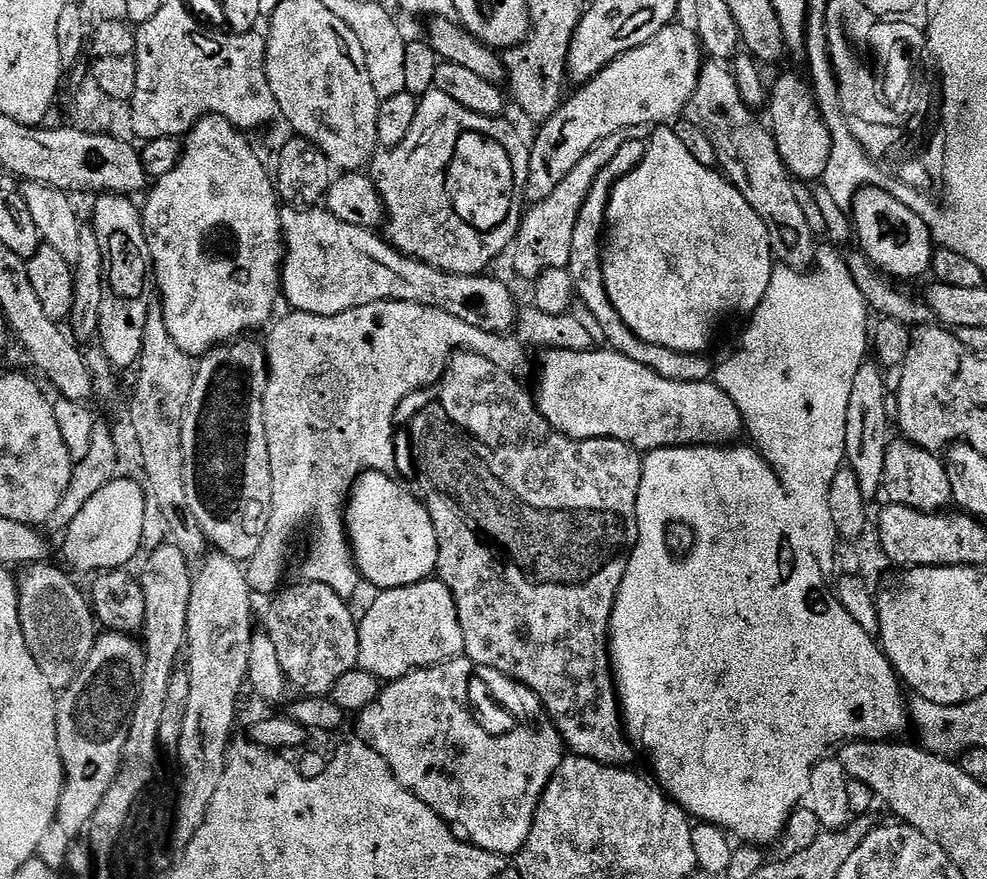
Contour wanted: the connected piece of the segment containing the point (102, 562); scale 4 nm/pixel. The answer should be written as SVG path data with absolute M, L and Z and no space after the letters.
M115 478L98 491L70 522L64 540L64 556L80 572L99 574L120 570L140 552L144 540L144 519L148 504L144 501L144 488L136 480Z

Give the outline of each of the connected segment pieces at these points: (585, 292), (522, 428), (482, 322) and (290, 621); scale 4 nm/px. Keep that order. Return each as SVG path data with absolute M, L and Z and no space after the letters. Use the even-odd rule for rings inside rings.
M625 139L614 158L596 176L585 204L581 208L577 225L574 226L573 244L567 264L570 278L573 279L573 290L578 300L594 314L600 327L602 340L608 343L605 345L611 351L622 354L626 358L634 358L634 362L638 362L642 366L654 370L654 374L662 374L662 378L670 378L674 382L711 381L714 376L714 364L707 360L709 358L707 355L666 350L666 346L654 346L654 342L646 342L642 338L638 338L638 334L634 334L634 330L630 330L630 326L626 326L626 322L622 322L618 310L614 310L614 302L610 302L610 294L606 294L606 278L602 274L602 262L604 261L602 241L606 231L608 199L612 193L612 187L643 162L645 151L645 141Z
M457 351L449 359L448 366L444 370L440 380L431 388L419 392L412 392L398 406L397 417L403 412L420 412L416 416L416 424L412 424L412 432L416 432L416 456L424 460L424 468L432 472L432 479L437 479L444 486L451 486L449 490L442 490L444 496L452 502L452 508L456 512L464 512L466 516L473 516L480 522L480 527L487 528L493 536L501 540L500 548L495 548L496 559L488 556L493 562L492 566L484 564L484 548L480 544L438 544L438 562L436 572L441 580L452 591L452 597L458 610L458 618L462 626L462 638L464 639L463 655L476 666L492 667L494 670L505 672L510 679L525 684L541 699L547 719L555 725L559 732L559 738L566 745L569 753L584 756L599 764L608 764L612 768L628 768L631 760L638 756L637 749L624 726L624 718L620 711L620 697L616 694L616 682L612 674L612 661L610 659L610 637L608 623L612 620L612 605L616 599L616 592L620 589L622 578L626 574L626 566L632 557L632 551L638 538L638 526L636 525L636 503L638 502L638 490L642 486L642 470L644 462L641 453L631 448L626 442L617 440L570 440L561 432L556 432L548 423L540 409L536 406L533 393L523 388L524 384L519 379L511 376L506 370L494 366L479 354L467 351ZM512 556L520 560L520 564L528 564L532 572L540 572L544 576L544 584L536 584L536 592L540 596L532 598L532 592L524 596L524 588L516 592L516 584L520 580L512 580Z
M289 210L282 211L281 226L284 235L284 267L282 269L282 296L285 301L289 300L292 303L291 307L298 312L305 312L306 314L314 314L315 316L333 316L334 314L342 314L346 310L354 310L358 306L370 306L377 304L383 300L397 300L398 302L414 302L422 306L430 306L442 310L446 314L454 314L455 318L460 318L463 322L468 322L472 326L478 327L480 330L488 332L496 332L508 334L513 331L515 322L517 320L518 305L516 300L512 297L512 292L500 280L495 280L494 277L488 276L492 274L477 274L475 276L463 276L462 274L454 274L453 272L443 272L429 264L423 264L420 260L415 260L412 256L403 256L397 248L393 248L388 243L387 239L380 240L375 231L367 228L359 228L356 225L347 225L346 222L339 221L338 218L332 216L331 212L327 210L299 210L300 212L289 212Z
M299 582L293 588L285 587L271 597L268 608L268 627L266 633L278 650L278 660L284 671L287 683L294 689L301 688L304 696L323 696L331 693L334 682L342 678L358 664L358 620L348 607L349 601L343 600L330 586Z

